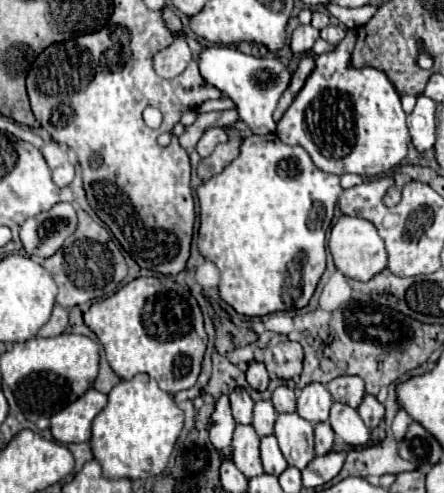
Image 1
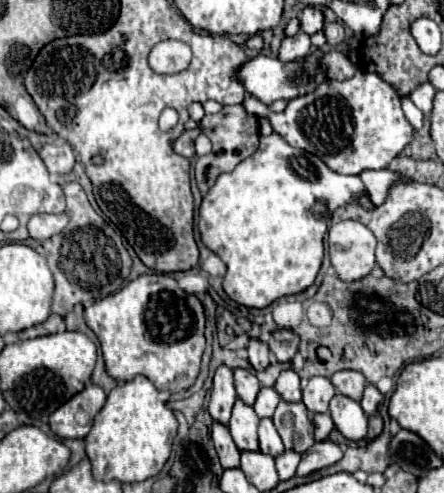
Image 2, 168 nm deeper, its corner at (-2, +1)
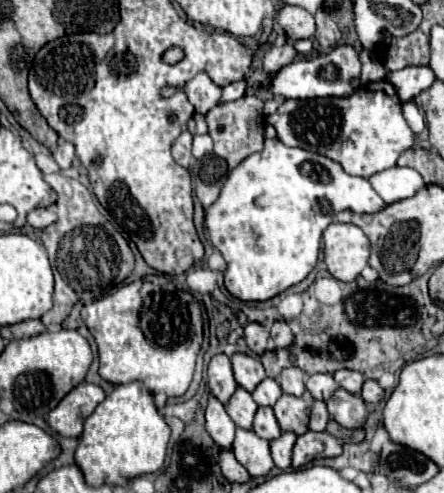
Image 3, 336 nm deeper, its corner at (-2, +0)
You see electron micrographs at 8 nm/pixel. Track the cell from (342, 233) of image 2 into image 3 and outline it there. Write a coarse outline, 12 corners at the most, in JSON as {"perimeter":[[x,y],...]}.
{"perimeter":[[352,223],[324,231],[324,263],[338,281],[368,265],[370,241]]}

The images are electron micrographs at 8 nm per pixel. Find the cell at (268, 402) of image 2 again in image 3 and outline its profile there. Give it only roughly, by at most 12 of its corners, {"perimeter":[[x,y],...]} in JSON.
{"perimeter":[[268,377],[254,389],[260,407],[272,407],[282,395],[280,385]]}

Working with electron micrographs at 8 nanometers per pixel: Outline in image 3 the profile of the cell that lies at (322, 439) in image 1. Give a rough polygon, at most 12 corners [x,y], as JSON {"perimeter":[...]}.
{"perimeter":[[314,401],[310,429],[326,431],[330,413],[324,401]]}

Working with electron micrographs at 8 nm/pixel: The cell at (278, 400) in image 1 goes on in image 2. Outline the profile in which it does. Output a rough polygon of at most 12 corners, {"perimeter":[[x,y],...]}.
{"perimeter":[[284,370],[276,392],[286,402],[300,402],[300,376]]}

